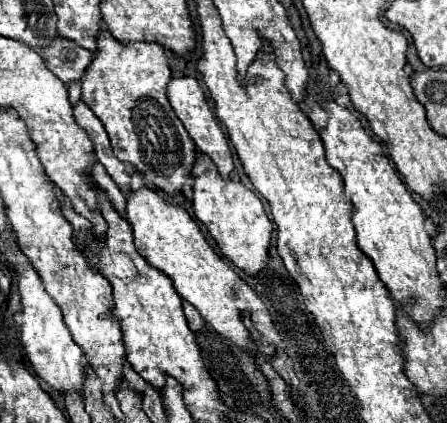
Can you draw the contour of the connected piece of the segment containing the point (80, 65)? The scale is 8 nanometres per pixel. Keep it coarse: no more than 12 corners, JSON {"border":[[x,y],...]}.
{"border":[[62,35],[42,47],[46,67],[64,83],[80,79],[90,51]]}

